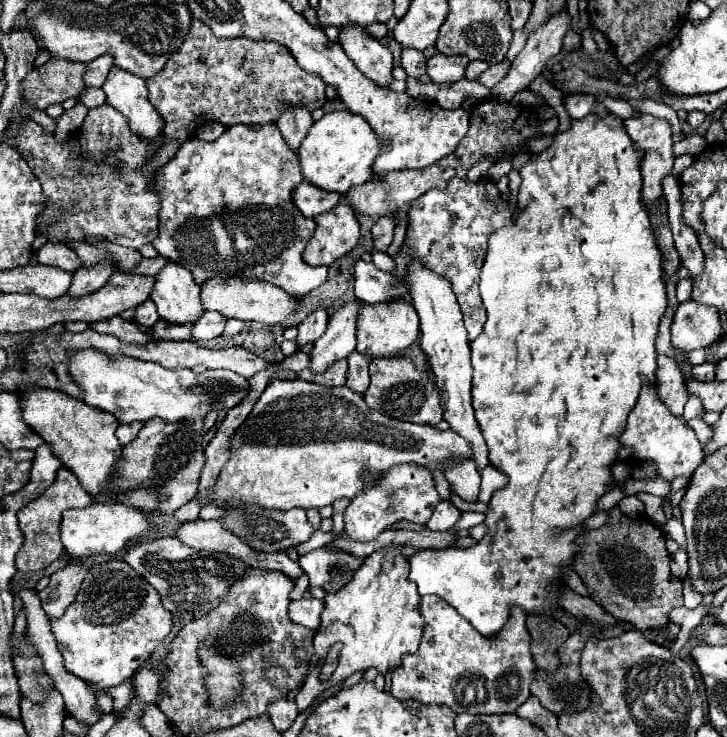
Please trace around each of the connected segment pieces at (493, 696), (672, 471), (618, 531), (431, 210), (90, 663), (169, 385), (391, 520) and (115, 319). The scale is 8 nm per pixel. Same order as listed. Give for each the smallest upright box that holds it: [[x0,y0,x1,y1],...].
[[390,595,536,714],[620,386,704,480],[574,508,684,630],[393,178,512,340],[50,560,172,690],[70,350,248,424],[344,464,440,542],[90,316,152,342]]

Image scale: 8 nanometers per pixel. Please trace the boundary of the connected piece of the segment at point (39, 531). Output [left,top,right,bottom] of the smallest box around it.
[16,468,92,572]

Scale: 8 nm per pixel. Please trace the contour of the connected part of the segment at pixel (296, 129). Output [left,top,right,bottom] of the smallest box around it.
[276,108,312,152]

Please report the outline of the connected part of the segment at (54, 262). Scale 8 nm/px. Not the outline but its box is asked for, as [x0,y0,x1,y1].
[36,242,82,272]

